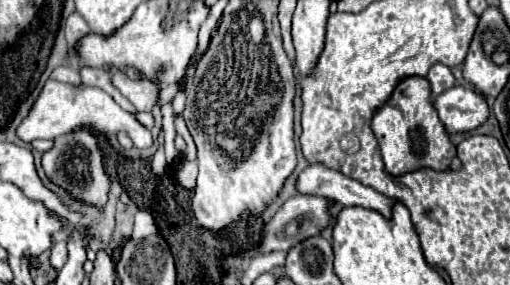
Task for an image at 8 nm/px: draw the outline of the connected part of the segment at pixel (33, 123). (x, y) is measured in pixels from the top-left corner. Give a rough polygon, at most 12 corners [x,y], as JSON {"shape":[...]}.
{"shape":[[46,82],[20,124],[24,142],[76,128],[112,138],[136,148],[150,130],[104,90]]}

